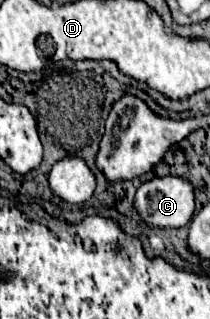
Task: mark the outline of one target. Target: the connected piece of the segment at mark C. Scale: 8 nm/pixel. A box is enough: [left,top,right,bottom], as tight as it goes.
[136,175,194,227]

